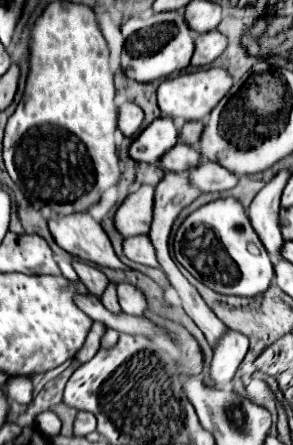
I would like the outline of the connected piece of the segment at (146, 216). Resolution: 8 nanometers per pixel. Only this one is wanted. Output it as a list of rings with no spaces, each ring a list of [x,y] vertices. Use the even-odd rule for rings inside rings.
[[[144,184],[136,192],[132,192],[118,208],[114,218],[118,232],[124,238],[148,234],[152,224],[152,208],[154,208],[154,188]]]

